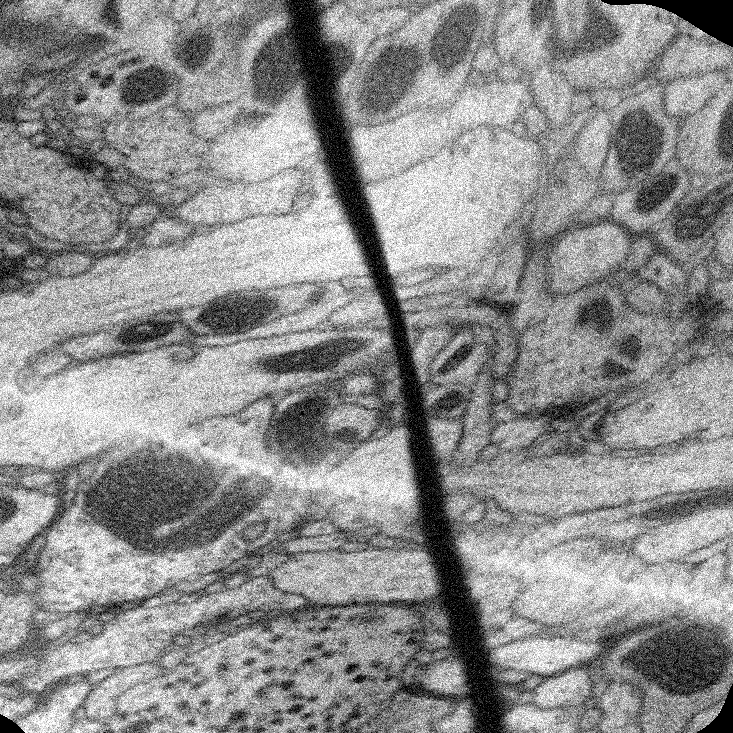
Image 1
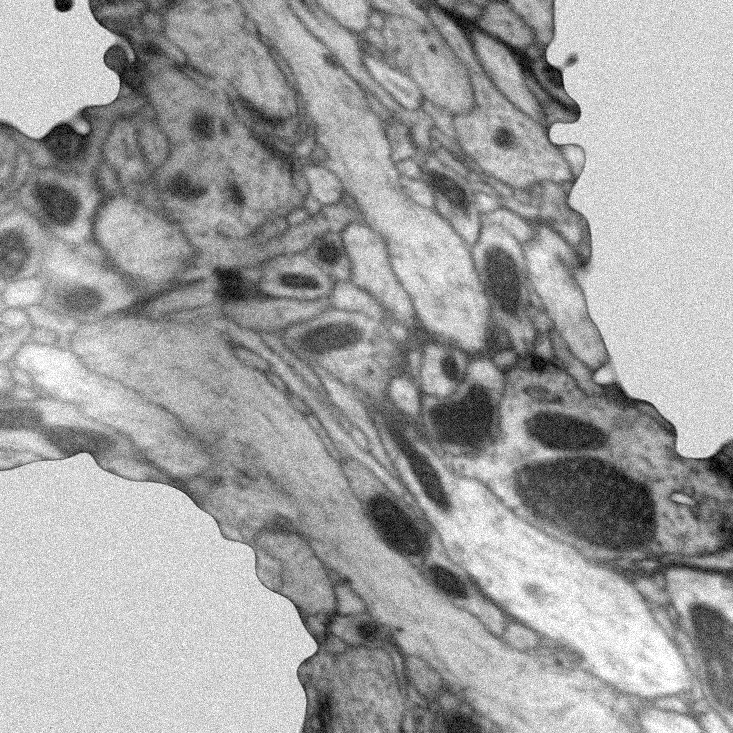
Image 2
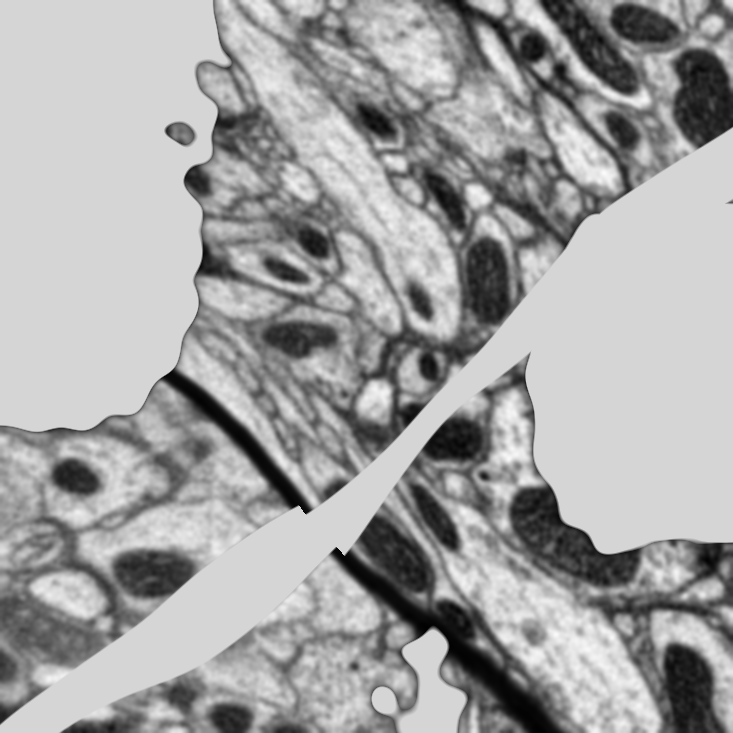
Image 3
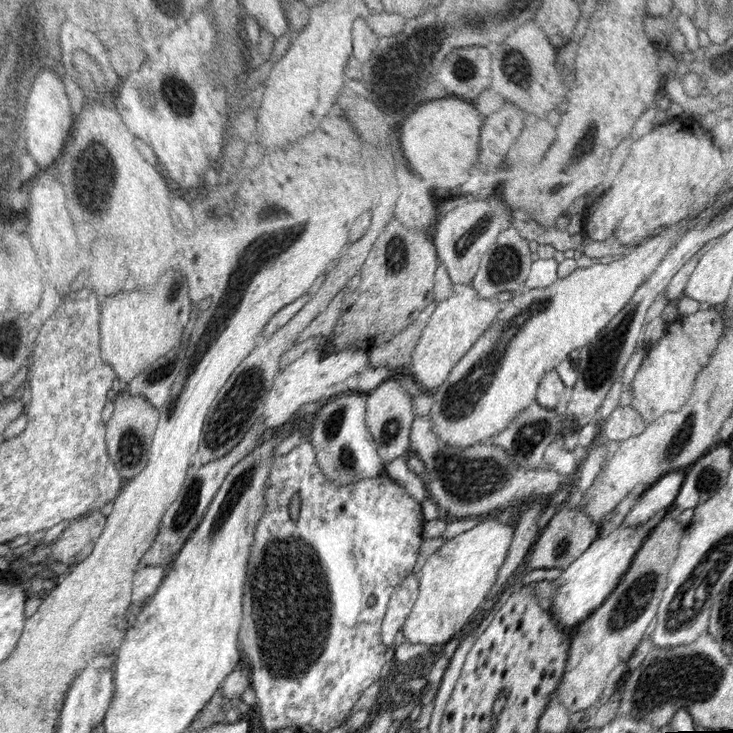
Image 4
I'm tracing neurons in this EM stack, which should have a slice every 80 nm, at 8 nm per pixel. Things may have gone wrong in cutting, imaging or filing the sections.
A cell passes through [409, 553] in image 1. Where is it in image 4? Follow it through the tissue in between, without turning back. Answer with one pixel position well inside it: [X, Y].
[453, 587]

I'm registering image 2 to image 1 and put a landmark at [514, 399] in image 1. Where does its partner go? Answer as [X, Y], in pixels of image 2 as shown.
[298, 208]

